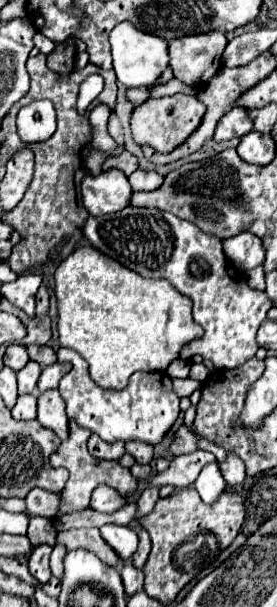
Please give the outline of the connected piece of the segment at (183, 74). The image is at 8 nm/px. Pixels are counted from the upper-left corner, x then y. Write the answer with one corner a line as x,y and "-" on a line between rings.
221,31
189,35
169,41
169,65
175,79
187,85
205,85
219,69
227,39

